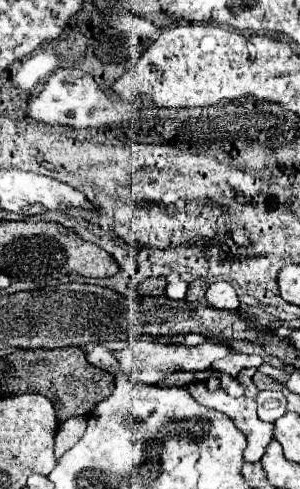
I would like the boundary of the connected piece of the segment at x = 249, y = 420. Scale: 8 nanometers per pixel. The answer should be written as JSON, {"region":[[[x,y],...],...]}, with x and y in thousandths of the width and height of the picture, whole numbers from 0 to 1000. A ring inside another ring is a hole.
{"region":[[[637,779],[617,787],[617,796],[657,816],[670,828],[710,832],[723,840],[743,840],[770,853],[770,861],[790,869],[790,877],[823,894],[823,918],[810,926],[823,947],[857,947],[877,935],[877,922],[890,906],[910,894],[910,865],[883,865],[857,853],[857,828],[843,816],[823,812],[763,812],[743,796],[697,800],[683,783]]]}

